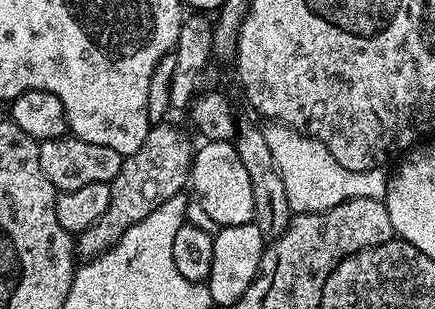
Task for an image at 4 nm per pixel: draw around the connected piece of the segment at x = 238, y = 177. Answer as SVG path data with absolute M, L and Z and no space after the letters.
M209 140L201 145L201 148L199 146L195 149L192 157L190 184L192 188L196 187L195 200L202 204L203 210L210 214L210 218L220 228L253 223L254 193L250 191L250 177L246 174L246 166L242 166L242 161L238 158L235 143L227 140Z

